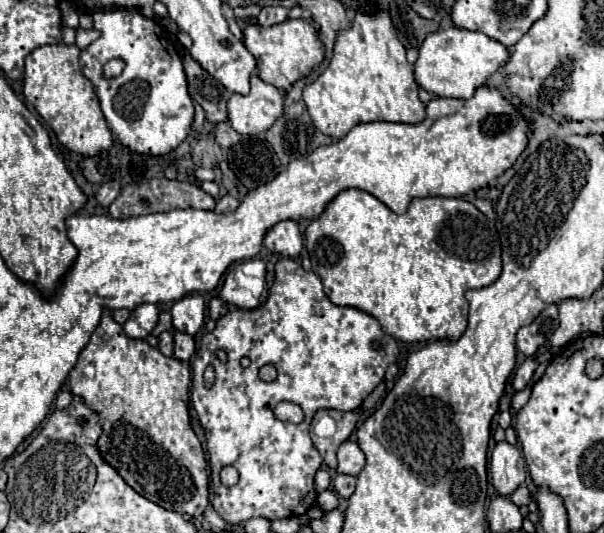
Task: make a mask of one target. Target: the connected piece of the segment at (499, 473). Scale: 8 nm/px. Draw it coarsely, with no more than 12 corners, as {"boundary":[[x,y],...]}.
{"boundary":[[498,442],[490,476],[500,496],[512,496],[526,478],[516,446]]}

